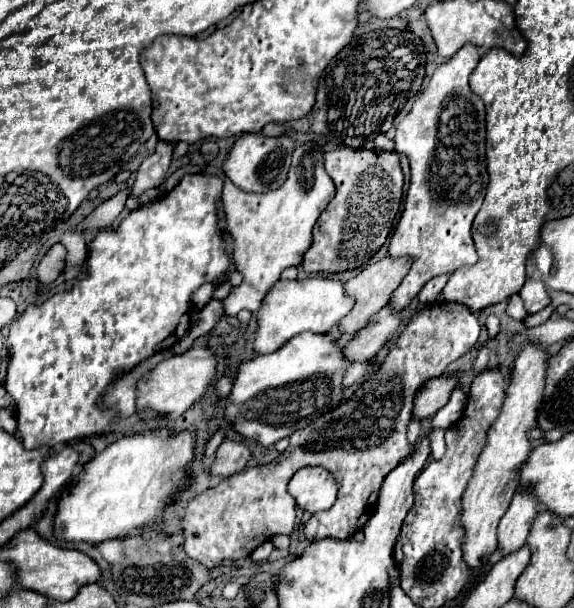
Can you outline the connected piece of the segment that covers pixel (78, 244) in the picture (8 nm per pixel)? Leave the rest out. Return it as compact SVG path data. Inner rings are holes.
M67 232L67 234L63 234L61 236L61 242L65 244L65 248L67 248L67 266L75 266L75 264L83 264L83 260L85 260L85 248L87 248L87 244L85 244L85 236L83 236L83 232Z

